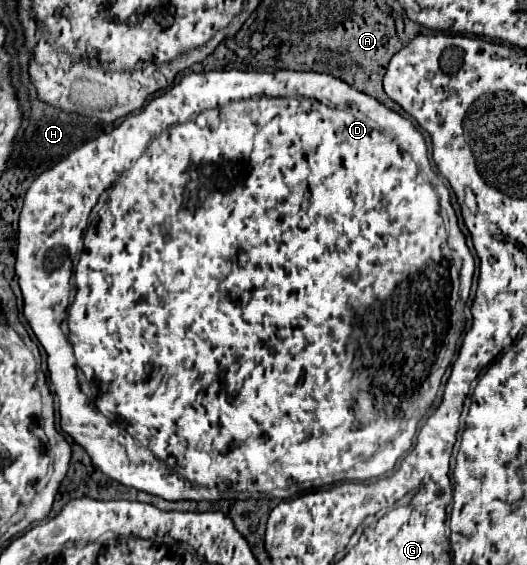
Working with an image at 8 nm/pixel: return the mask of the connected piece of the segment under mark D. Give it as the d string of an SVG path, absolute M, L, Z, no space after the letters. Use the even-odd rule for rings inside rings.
M212 70L212 72L186 74L186 76L182 76L182 80L174 88L170 88L168 92L152 98L148 102L148 106L144 106L138 114L132 114L130 118L126 118L118 128L114 128L112 132L102 134L100 138L84 144L76 152L72 152L66 160L62 160L54 168L48 168L46 172L42 172L32 182L32 186L28 188L26 196L24 196L24 206L22 206L18 224L20 226L18 226L18 250L16 250L16 276L18 276L18 284L22 288L24 316L26 316L28 324L30 324L32 332L36 334L38 342L42 344L42 348L48 354L48 372L50 372L50 380L52 380L54 392L58 396L58 412L60 412L60 426L62 426L62 430L66 434L70 434L88 452L88 456L92 458L94 466L98 466L108 478L112 478L112 480L116 480L116 482L120 482L124 486L130 486L130 488L136 488L136 490L160 496L160 498L168 501L190 499L194 499L197 502L203 500L217 501L222 496L220 490L224 490L224 494L248 492L252 496L264 494L269 499L280 498L280 500L286 500L286 498L292 498L292 496L302 494L306 490L330 484L330 476L336 476L336 474L342 474L342 478L346 476L346 480L368 480L368 478L378 478L378 476L382 476L386 472L392 472L394 466L396 466L396 462L400 460L400 456L412 446L412 438L416 434L418 420L432 406L432 402L436 398L436 392L440 388L440 380L442 380L446 368L452 364L452 360L456 356L458 338L462 334L462 322L466 324L464 306L466 306L470 284L472 284L472 276L474 276L474 260L472 260L472 256L468 252L465 235L462 234L462 230L458 226L456 212L454 212L454 208L450 204L450 192L442 184L442 180L434 174L434 170L430 166L428 148L424 136L414 128L414 124L410 120L402 118L394 110L390 110L384 104L380 104L376 98L372 98L372 96L368 96L364 92L358 92L356 88L348 86L346 82L342 82L342 80L338 80L338 78L330 76L330 74L294 72L294 70L276 70L276 72L270 72L270 74L268 72L242 72L242 70L228 70L228 72L222 72L222 70L216 72L216 70ZM316 98L330 100L330 102L320 102ZM196 162L200 162L200 190L202 190L198 194L196 194L196 190L190 190L190 188L196 186ZM70 276L72 276L72 284L76 288L74 300L72 300L72 304L68 308L68 330L72 334L70 342L72 342L74 350L70 348L68 336L66 336L66 332L62 328L62 322L66 320L66 310L64 308L68 306L68 294L71 292ZM78 368L84 374L88 374L88 378L90 378L90 374L96 374L96 378L92 378L90 386L92 386L92 396L94 396L94 404L98 406L98 410L96 410L96 406L92 406L92 402L90 402L92 398L88 398L88 382L84 382L84 378L82 378L82 374L80 374ZM152 454L156 454L156 458L160 458L160 460L154 462ZM172 470L176 474L180 474L180 478L184 478L188 482L188 486L186 486L186 482L174 482Z

